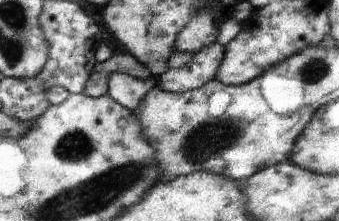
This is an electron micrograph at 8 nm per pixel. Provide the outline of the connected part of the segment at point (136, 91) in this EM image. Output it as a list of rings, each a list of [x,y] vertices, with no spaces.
[[[113,72],[108,79],[108,92],[113,99],[131,111],[140,106],[140,101],[146,93],[157,84],[157,77],[152,76],[148,80],[138,80],[122,72]]]

